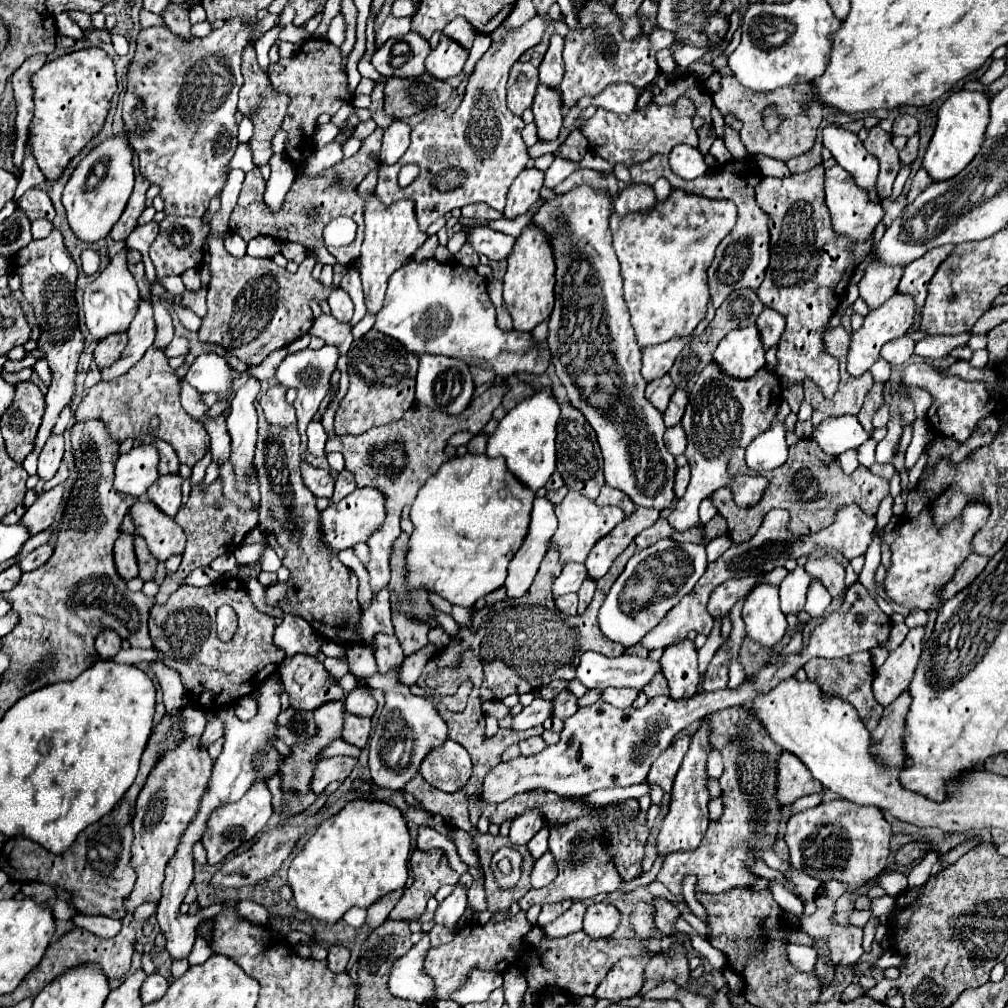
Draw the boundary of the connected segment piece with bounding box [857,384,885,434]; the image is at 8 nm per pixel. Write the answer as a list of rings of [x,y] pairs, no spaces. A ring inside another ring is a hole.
[[[873,384],[873,388],[867,392],[867,396],[865,396],[865,402],[863,402],[861,412],[859,412],[859,422],[863,424],[863,428],[869,432],[869,434],[873,434],[873,424],[871,424],[871,420],[873,420],[873,416],[875,416],[875,412],[883,406],[883,396],[881,396],[881,384]]]

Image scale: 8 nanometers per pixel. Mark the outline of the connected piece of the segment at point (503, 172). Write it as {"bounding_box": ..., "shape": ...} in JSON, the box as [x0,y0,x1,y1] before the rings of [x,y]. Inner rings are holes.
{"bounding_box":[375,16,545,232],"shape":[[[535,16],[519,28],[507,28],[501,24],[495,32],[491,32],[491,48],[475,64],[463,102],[453,118],[449,118],[445,112],[427,116],[413,128],[411,146],[401,160],[393,166],[379,166],[379,180],[375,188],[377,196],[385,204],[401,198],[413,198],[421,232],[425,232],[437,218],[453,208],[463,208],[473,202],[485,202],[499,212],[505,210],[509,186],[529,162],[529,152],[521,138],[525,122],[507,108],[507,74],[527,48],[541,42],[543,30],[545,22]],[[407,164],[417,164],[419,176],[409,186],[401,188],[397,184],[397,176]]]}

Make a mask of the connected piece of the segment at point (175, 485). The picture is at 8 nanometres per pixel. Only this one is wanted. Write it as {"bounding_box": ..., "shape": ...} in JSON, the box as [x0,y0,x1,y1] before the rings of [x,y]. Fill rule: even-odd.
{"bounding_box":[147,474,183,516],"shape":[[[165,474],[159,476],[153,486],[149,486],[147,498],[157,504],[167,516],[175,516],[181,506],[181,482],[183,478],[179,474]]]}

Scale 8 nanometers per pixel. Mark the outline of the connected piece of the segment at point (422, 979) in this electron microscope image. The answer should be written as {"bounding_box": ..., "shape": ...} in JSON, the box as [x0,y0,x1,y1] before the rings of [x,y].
{"bounding_box":[389,936,437,1002],"shape":[[[425,936],[419,944],[415,944],[405,956],[393,962],[389,970],[389,990],[393,996],[425,1002],[437,1000],[433,992],[433,980],[423,972],[423,960],[429,950],[429,936]]]}

